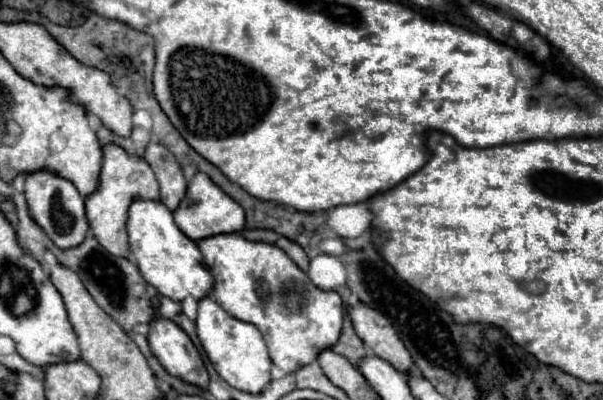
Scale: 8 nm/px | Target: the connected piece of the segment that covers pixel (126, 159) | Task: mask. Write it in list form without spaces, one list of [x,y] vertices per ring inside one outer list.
[[[114,144],[104,146],[104,166],[100,176],[100,188],[98,192],[86,198],[86,218],[90,222],[90,236],[96,236],[96,240],[110,254],[118,258],[130,258],[126,220],[128,220],[128,206],[136,202],[136,198],[160,200],[158,182],[152,168],[142,158],[128,156],[120,146],[114,146]]]

